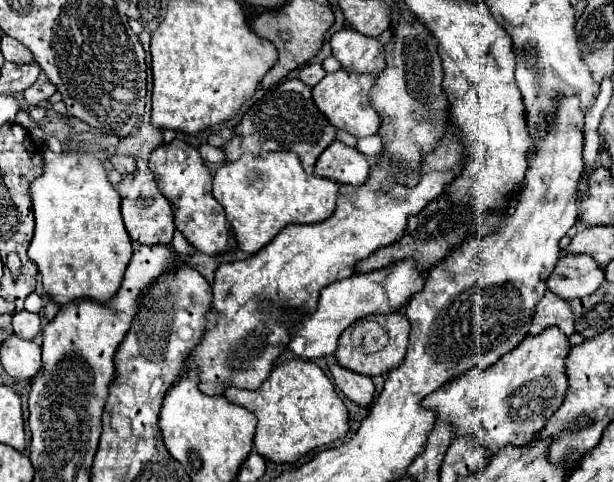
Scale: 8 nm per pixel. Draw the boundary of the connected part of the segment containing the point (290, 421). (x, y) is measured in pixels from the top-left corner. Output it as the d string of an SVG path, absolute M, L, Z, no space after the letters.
M286 361L274 367L270 377L256 391L230 387L224 391L224 397L258 417L254 449L276 463L294 463L308 451L328 445L348 433L348 409L338 397L332 381L312 361Z

